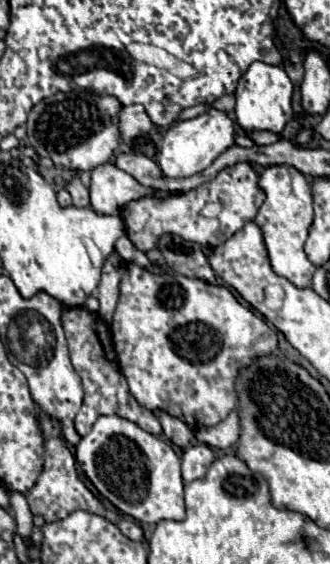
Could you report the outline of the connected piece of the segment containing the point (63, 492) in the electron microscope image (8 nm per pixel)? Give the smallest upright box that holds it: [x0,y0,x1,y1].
[25,419,143,541]

